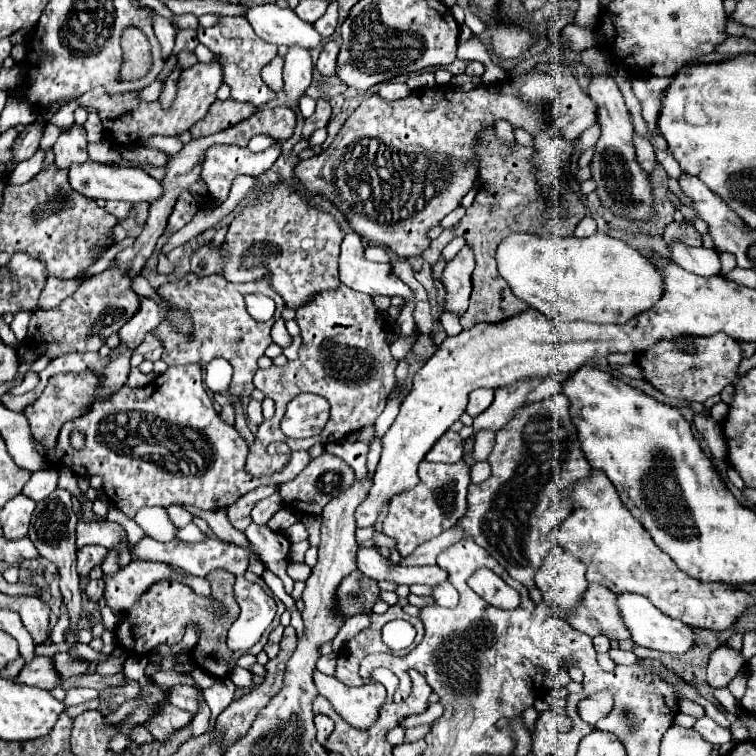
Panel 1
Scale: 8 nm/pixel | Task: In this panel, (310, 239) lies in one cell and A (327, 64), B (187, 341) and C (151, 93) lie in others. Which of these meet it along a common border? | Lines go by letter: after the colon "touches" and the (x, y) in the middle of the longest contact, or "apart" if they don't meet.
A: apart
B: touches (256, 280)
C: apart

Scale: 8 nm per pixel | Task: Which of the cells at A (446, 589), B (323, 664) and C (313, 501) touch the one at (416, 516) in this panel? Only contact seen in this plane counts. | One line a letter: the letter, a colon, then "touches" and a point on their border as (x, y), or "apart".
A: apart
B: apart
C: apart

